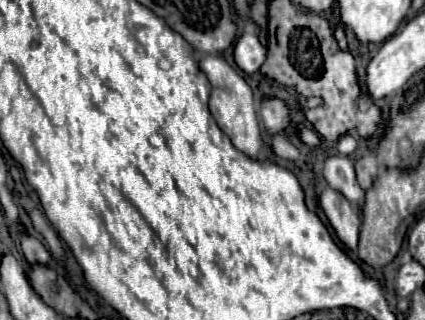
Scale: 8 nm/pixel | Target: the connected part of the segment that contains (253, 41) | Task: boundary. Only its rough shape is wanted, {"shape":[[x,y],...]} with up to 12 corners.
{"shape":[[257,35],[235,43],[235,63],[247,75],[261,69],[267,49]]}

